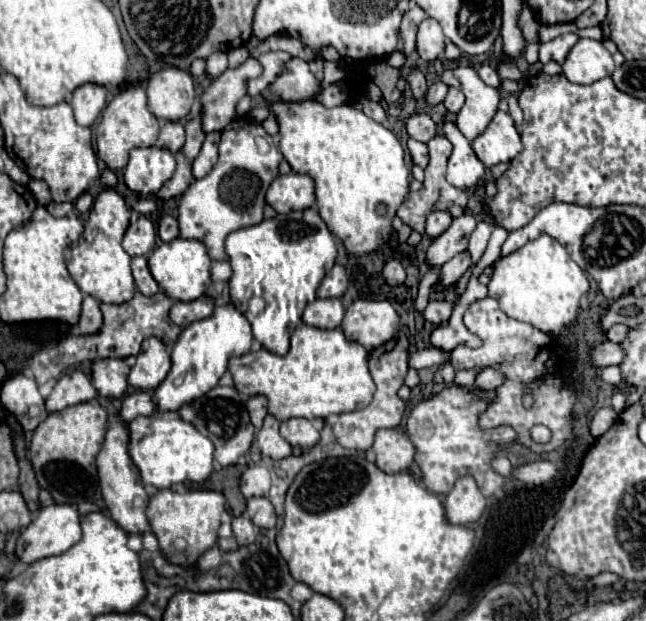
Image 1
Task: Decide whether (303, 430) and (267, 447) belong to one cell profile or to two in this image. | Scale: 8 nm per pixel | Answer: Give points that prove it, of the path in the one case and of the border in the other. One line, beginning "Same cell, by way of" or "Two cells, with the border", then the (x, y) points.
Two cells, with the border (281, 421), (279, 427), (280, 434), (284, 437), (284, 440), (286, 440), (286, 442), (289, 442), (295, 449)

